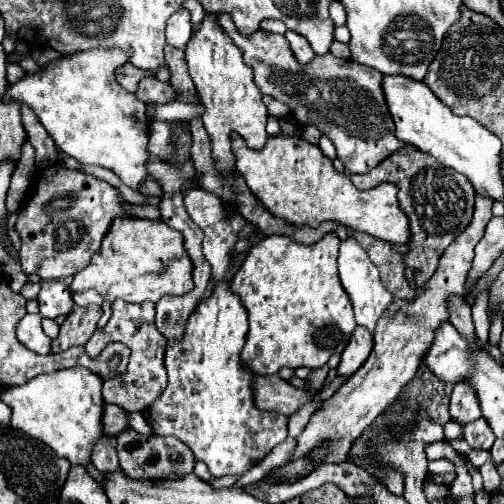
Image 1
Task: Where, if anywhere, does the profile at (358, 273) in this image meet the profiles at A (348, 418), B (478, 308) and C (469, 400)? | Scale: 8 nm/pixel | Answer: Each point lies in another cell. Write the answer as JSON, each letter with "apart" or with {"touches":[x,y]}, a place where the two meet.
{"A":{"touches":[382,316]},"B":"apart","C":"apart"}

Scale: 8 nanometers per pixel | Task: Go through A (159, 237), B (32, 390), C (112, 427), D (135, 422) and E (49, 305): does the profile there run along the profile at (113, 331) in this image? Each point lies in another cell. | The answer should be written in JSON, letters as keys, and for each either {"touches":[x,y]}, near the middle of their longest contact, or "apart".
{"A":{"touches":[133,302]},"B":{"touches":[101,392]},"C":{"touches":[118,405]},"D":{"touches":[136,411]},"E":"apart"}

